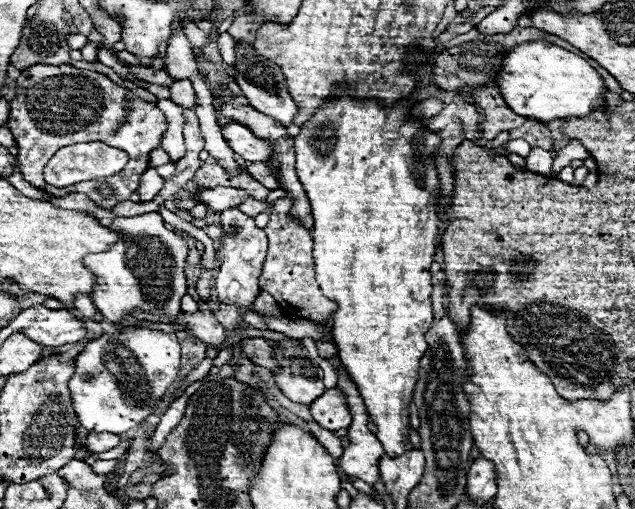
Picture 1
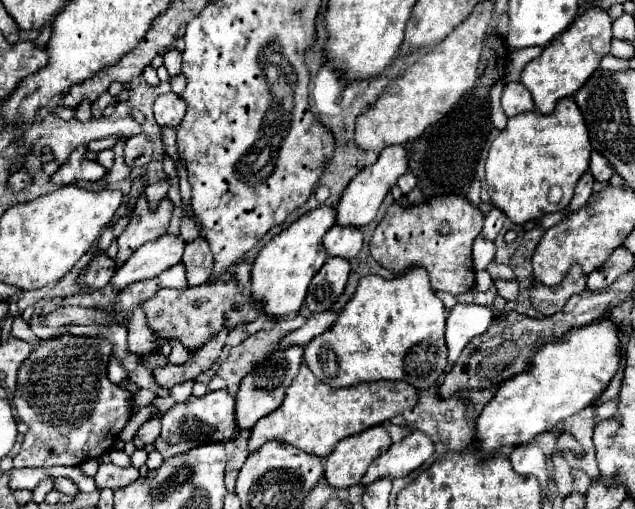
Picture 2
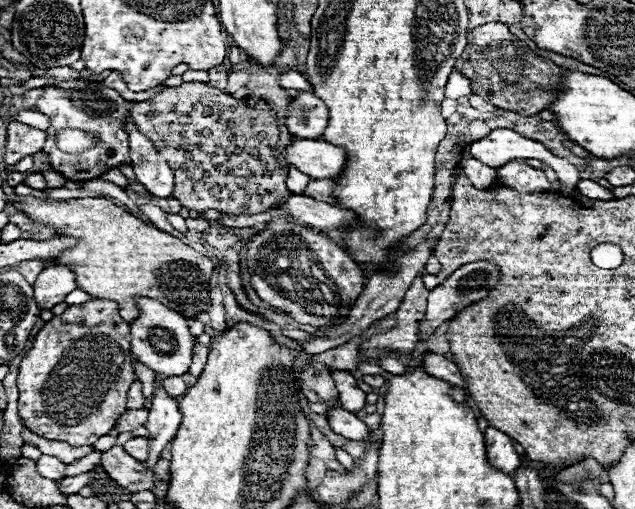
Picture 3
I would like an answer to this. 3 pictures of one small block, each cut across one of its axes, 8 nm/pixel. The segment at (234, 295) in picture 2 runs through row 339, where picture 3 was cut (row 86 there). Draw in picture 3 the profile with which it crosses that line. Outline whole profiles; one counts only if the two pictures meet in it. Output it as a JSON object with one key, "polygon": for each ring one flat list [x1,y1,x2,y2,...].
{"polygon":[[184,82,180,86,164,86,164,90,150,100,130,102,130,116,140,134,152,140,156,152,174,170,172,196,188,210,206,212,214,208,232,216,248,216,278,208,282,200,292,196,286,188,288,170,282,166,278,152,278,116,276,110,264,102,250,108,244,98,234,98,206,82]]}

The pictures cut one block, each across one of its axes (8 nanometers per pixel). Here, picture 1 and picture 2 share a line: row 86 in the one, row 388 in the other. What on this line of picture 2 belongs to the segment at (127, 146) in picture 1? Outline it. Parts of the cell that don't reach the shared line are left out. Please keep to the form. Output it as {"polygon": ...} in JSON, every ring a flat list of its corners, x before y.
{"polygon":[[68,332,52,336,34,348,18,370,18,386,14,392,14,408,20,420,28,426,22,450,14,456,14,468,52,468,80,466,84,460,100,458,116,446,120,430,132,416,134,392,124,390,108,380,108,362,114,344,104,338,82,338]]}

